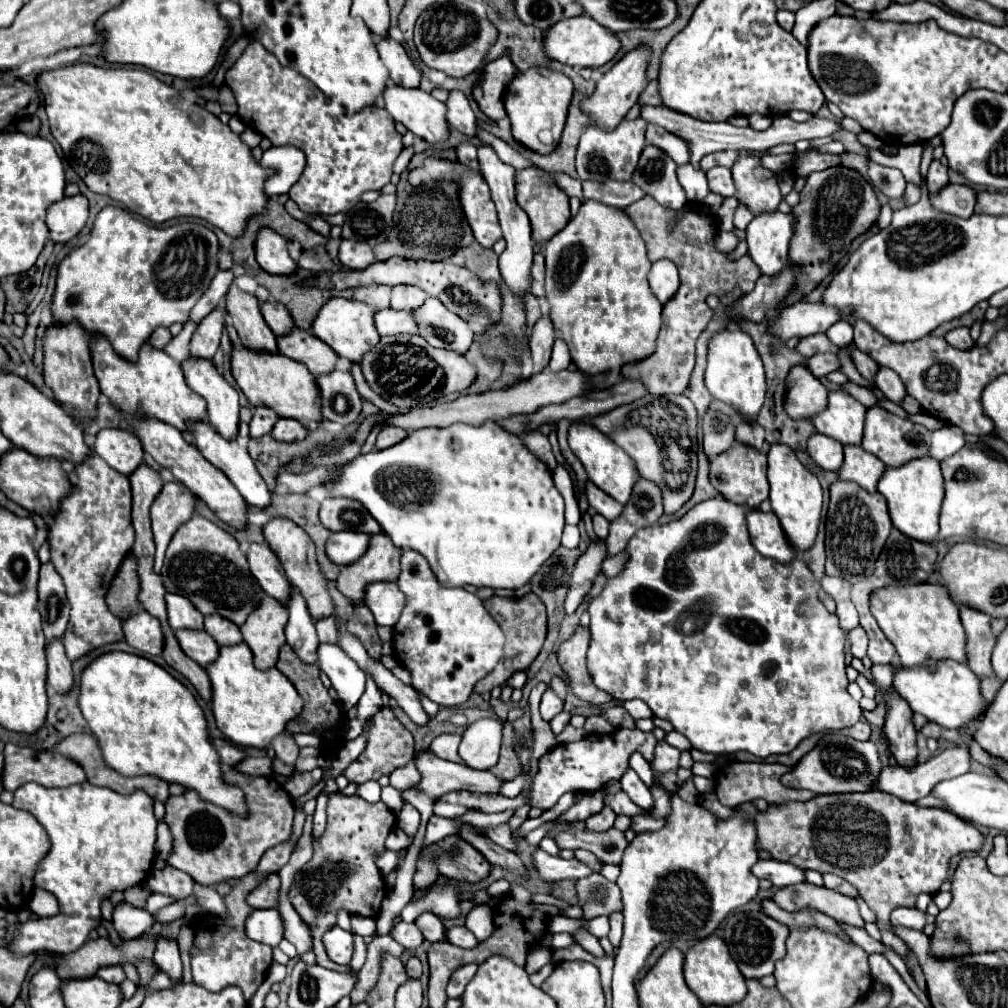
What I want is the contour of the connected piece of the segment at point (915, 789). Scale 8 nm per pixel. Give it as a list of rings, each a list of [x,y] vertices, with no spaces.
[[[961,742],[957,748],[947,748],[941,754],[933,756],[931,760],[927,760],[925,764],[915,764],[911,768],[905,768],[901,764],[895,766],[885,766],[879,776],[873,780],[871,790],[883,790],[887,794],[893,794],[905,802],[915,802],[923,796],[929,794],[929,790],[933,788],[935,782],[939,780],[947,780],[947,778],[955,778],[959,774],[965,774],[969,770],[969,748],[965,742]]]

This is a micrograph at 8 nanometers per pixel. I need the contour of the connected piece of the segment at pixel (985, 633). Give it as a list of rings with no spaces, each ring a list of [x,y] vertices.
[[[961,608],[961,622],[967,634],[967,658],[969,668],[979,678],[995,676],[991,666],[991,652],[995,646],[995,634],[991,630],[991,618],[983,616],[983,612],[975,612],[973,608]]]

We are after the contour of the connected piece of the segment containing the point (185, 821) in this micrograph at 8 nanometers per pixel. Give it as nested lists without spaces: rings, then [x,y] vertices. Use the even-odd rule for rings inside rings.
[[[235,770],[223,774],[227,784],[243,788],[247,802],[247,816],[237,816],[221,806],[203,800],[195,790],[185,790],[179,796],[169,796],[165,802],[165,822],[173,834],[171,866],[187,872],[195,882],[203,886],[213,886],[221,880],[241,878],[255,870],[261,856],[285,842],[293,826],[293,800],[285,788],[273,776],[251,778]]]

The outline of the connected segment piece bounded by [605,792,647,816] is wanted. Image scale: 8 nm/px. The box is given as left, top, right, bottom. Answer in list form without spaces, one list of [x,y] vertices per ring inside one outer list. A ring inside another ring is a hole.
[[[617,792],[617,794],[605,794],[605,802],[617,812],[617,814],[625,814],[625,816],[637,816],[637,814],[647,814],[643,808],[639,808],[625,792]]]

